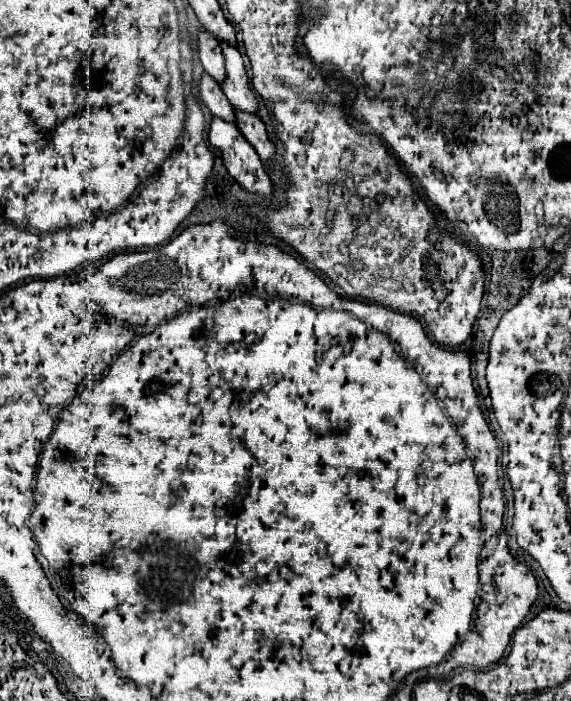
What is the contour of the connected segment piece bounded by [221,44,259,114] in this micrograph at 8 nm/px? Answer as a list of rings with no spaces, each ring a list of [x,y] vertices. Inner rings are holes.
[[[223,44],[223,56],[225,56],[225,68],[227,68],[227,80],[221,86],[225,96],[231,100],[231,104],[239,112],[257,114],[259,112],[259,100],[255,92],[249,86],[247,70],[243,64],[243,58],[237,48]]]

